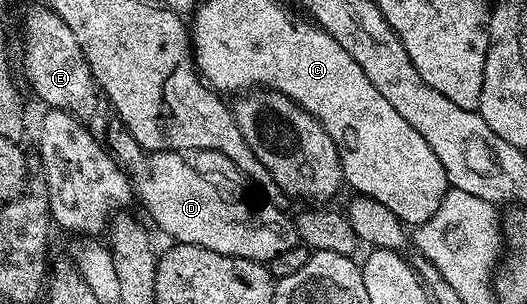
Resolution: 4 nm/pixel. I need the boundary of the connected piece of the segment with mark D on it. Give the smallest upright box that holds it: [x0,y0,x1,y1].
[135,151,298,264]

